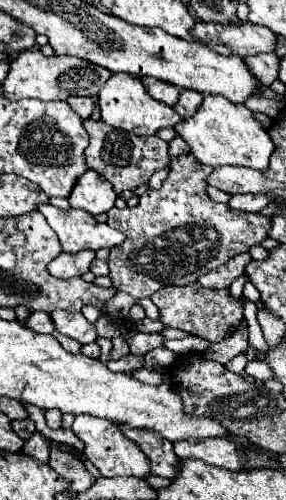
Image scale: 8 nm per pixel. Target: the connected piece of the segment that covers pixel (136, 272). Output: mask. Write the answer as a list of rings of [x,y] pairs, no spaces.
[[[180,155],[172,157],[170,173],[164,179],[160,191],[144,193],[136,207],[132,209],[110,209],[108,211],[108,225],[118,229],[126,235],[124,245],[132,247],[112,247],[108,265],[110,265],[110,279],[118,291],[126,291],[136,299],[150,297],[162,285],[186,285],[194,283],[202,273],[216,269],[218,265],[226,263],[238,253],[246,253],[252,245],[262,243],[268,237],[268,217],[258,213],[242,213],[242,211],[228,211],[228,205],[214,203],[206,193],[206,177],[212,173],[208,165],[202,165],[194,155]]]

